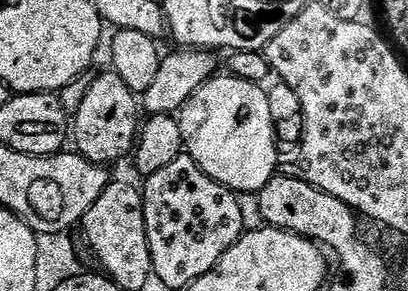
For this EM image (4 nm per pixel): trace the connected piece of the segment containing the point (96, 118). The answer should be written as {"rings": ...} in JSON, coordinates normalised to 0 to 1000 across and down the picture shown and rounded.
{"rings":[[[257,244],[225,282],[221,313],[211,313],[211,340],[201,340],[201,368],[181,395],[181,471],[186,457],[184,522],[213,553],[235,567],[272,570],[272,553],[294,553],[326,522],[338,481],[338,416],[333,430],[333,375],[338,388],[336,323],[299,285],[289,254]]]}

